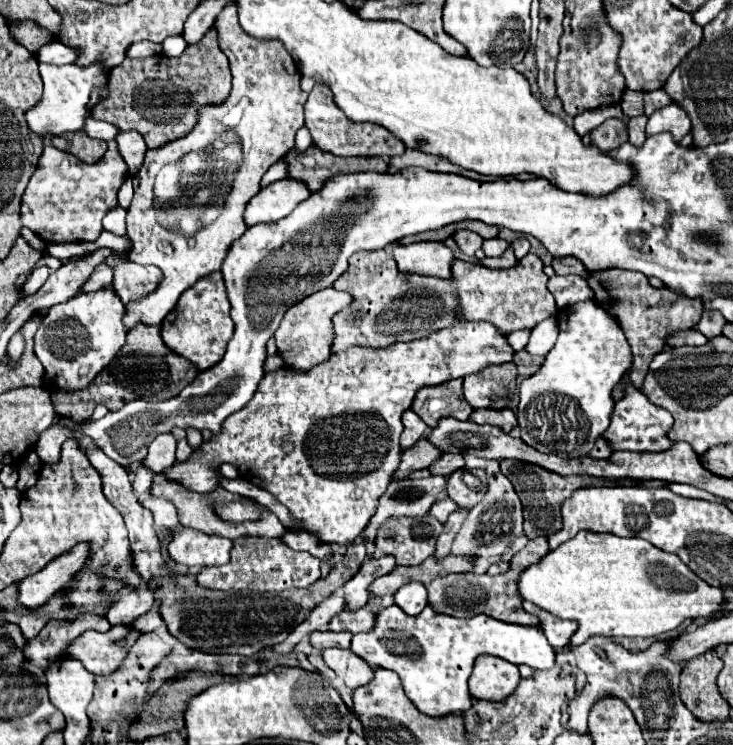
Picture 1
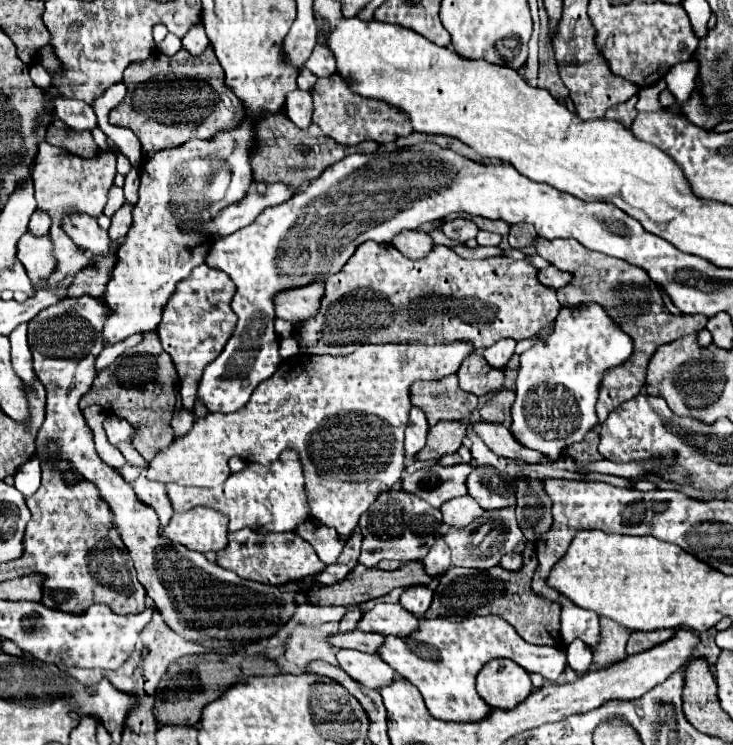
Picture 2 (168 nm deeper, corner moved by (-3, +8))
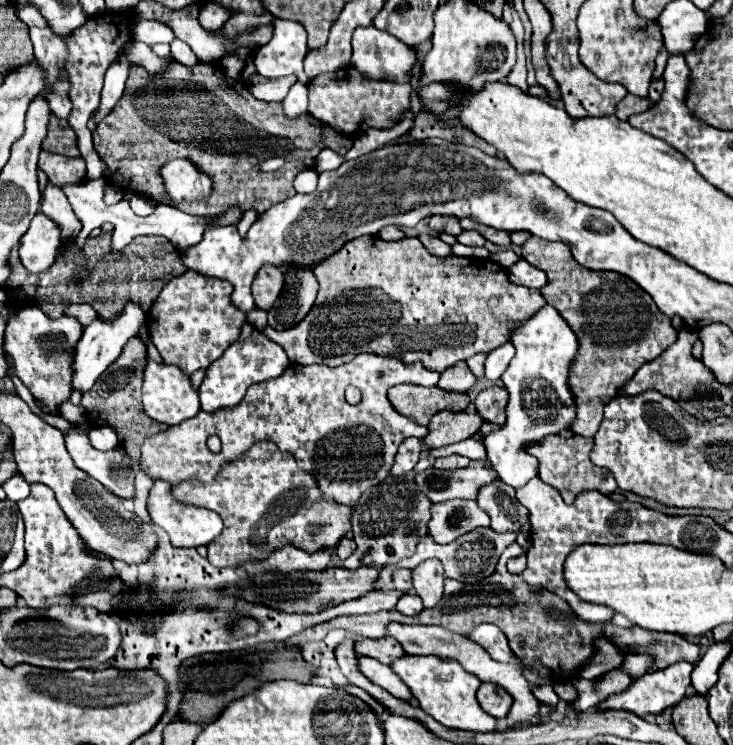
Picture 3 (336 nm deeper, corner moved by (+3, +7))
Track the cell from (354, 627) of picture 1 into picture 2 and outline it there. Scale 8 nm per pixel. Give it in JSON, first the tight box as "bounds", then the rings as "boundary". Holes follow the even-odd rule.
{"bounds":[359,603,417,637],"boundary":[[[379,603],[371,611],[367,611],[359,625],[361,631],[379,633],[383,637],[387,635],[411,635],[417,631],[417,617],[405,611],[401,605],[387,605]]]}

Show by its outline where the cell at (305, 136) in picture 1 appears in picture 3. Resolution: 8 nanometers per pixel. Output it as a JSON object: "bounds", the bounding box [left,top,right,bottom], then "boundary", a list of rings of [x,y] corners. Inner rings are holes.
{"bounds":[283,74,309,120],"boundary":[[[301,74],[297,84],[285,96],[283,110],[285,110],[287,118],[295,120],[295,118],[299,118],[301,114],[307,112],[307,84],[309,84],[309,78],[305,74]]]}

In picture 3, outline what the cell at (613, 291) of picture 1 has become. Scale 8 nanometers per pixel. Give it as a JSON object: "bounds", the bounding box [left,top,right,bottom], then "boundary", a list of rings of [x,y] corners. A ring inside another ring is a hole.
{"bounds":[521,236,677,436],"boundary":[[[531,236],[523,244],[521,256],[547,272],[549,282],[541,294],[569,320],[579,336],[581,348],[571,370],[571,392],[575,392],[577,402],[577,418],[571,430],[579,436],[595,436],[603,420],[605,404],[621,392],[645,362],[657,358],[677,340],[677,330],[661,310],[657,320],[657,304],[639,284],[617,272],[583,268],[563,242]]]}

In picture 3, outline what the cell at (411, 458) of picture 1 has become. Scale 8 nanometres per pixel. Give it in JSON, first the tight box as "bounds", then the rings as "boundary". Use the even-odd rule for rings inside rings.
{"bounds":[423,410,483,450],"boundary":[[[441,410],[429,422],[427,426],[429,432],[423,438],[423,444],[431,450],[431,448],[441,448],[441,446],[461,442],[477,434],[481,424],[483,424],[483,418],[479,414],[465,414],[465,412],[455,414],[449,410]]]}

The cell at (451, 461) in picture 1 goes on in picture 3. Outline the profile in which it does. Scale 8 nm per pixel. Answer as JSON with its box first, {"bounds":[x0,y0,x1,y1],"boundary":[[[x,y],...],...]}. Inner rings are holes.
{"bounds":[434,456,470,469],"boundary":[[[445,456],[443,458],[437,458],[434,467],[437,469],[457,469],[464,468],[470,463],[469,458],[465,456]]]}

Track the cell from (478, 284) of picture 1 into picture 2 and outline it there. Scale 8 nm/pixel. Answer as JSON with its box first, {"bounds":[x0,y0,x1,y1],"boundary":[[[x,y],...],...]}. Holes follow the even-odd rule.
{"bounds":[295,243,561,355],"boundary":[[[361,243],[353,259],[345,263],[343,271],[331,275],[325,283],[325,299],[321,307],[301,331],[295,331],[299,349],[307,355],[349,355],[347,347],[363,343],[453,343],[471,341],[475,351],[487,349],[499,339],[529,339],[539,333],[547,323],[555,321],[561,305],[555,289],[545,287],[537,279],[537,269],[525,259],[515,261],[509,257],[491,257],[481,261],[461,259],[445,245],[433,245],[425,259],[405,259],[391,243]]]}

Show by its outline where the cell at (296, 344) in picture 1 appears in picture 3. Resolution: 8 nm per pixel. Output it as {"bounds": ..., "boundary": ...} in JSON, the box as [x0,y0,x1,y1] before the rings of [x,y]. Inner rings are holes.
{"bounds":[253,264,285,310],"boundary":[[[265,264],[259,274],[255,276],[255,284],[253,284],[253,296],[255,296],[255,304],[259,310],[271,310],[271,306],[275,304],[275,300],[279,298],[279,294],[285,288],[285,272],[281,272],[281,268],[275,268],[271,264]]]}

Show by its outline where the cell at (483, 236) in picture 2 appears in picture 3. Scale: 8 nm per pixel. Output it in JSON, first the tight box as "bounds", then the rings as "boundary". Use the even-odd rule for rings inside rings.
{"bounds":[457,232,485,246],"boundary":[[[461,232],[457,236],[457,240],[465,246],[483,246],[485,244],[485,238],[479,232]]]}

